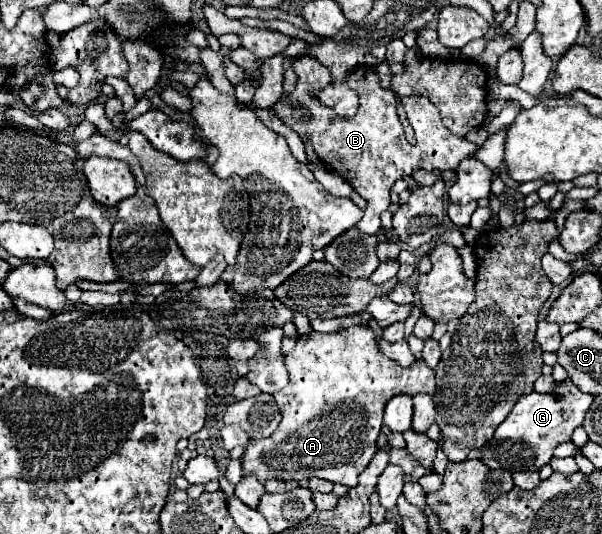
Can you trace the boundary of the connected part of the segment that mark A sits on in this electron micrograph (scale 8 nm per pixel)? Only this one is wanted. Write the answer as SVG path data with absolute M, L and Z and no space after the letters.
M354 325L330 335L300 335L296 347L286 355L286 365L290 371L290 383L282 391L274 393L274 399L282 411L282 423L270 437L250 441L246 453L242 455L244 473L254 473L262 483L268 479L308 481L318 477L348 487L358 485L358 475L368 467L378 451L376 439L380 435L382 409L386 407L386 401L400 393L434 393L434 371L424 363L424 359L416 359L410 367L400 367L396 361L390 361L378 351L372 329L364 325Z

